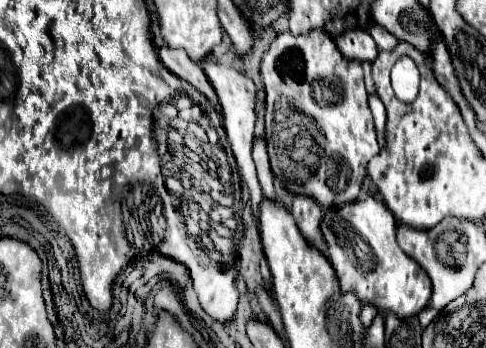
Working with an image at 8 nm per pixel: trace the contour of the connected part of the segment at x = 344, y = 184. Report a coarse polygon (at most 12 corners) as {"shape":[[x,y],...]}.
{"shape":[[322,30],[280,32],[266,110],[298,106],[302,194],[354,202],[380,150],[362,62]]}

